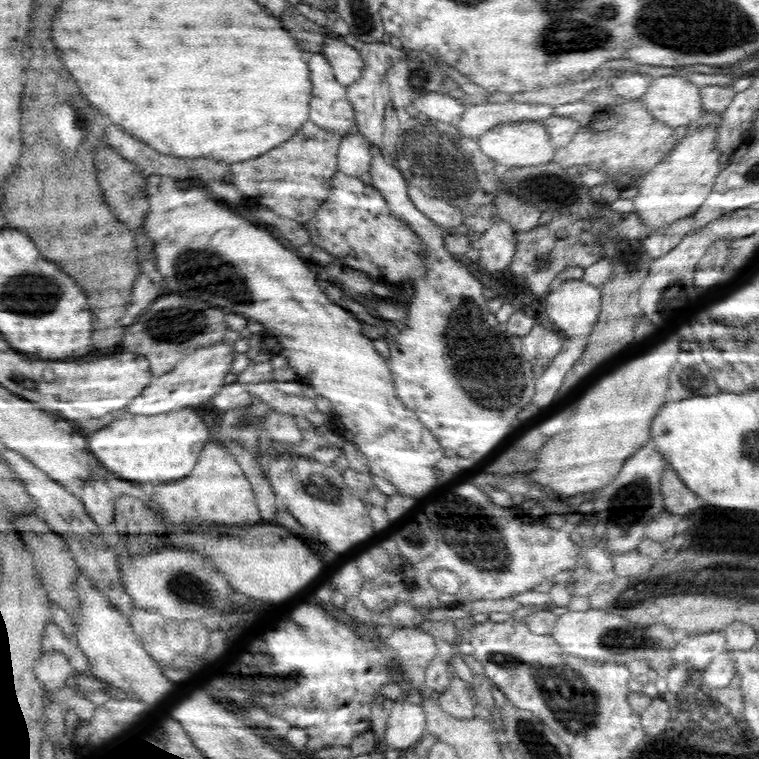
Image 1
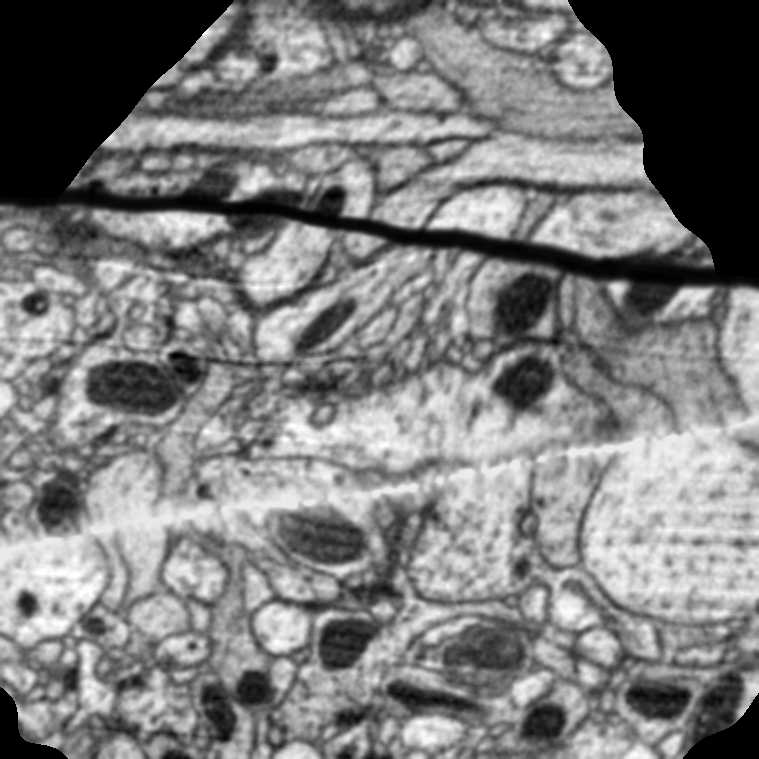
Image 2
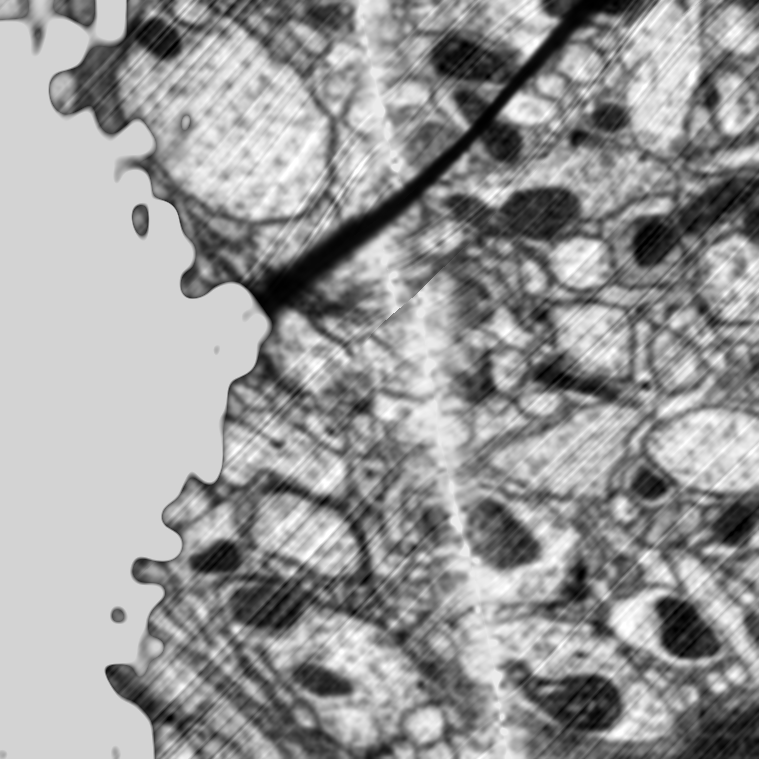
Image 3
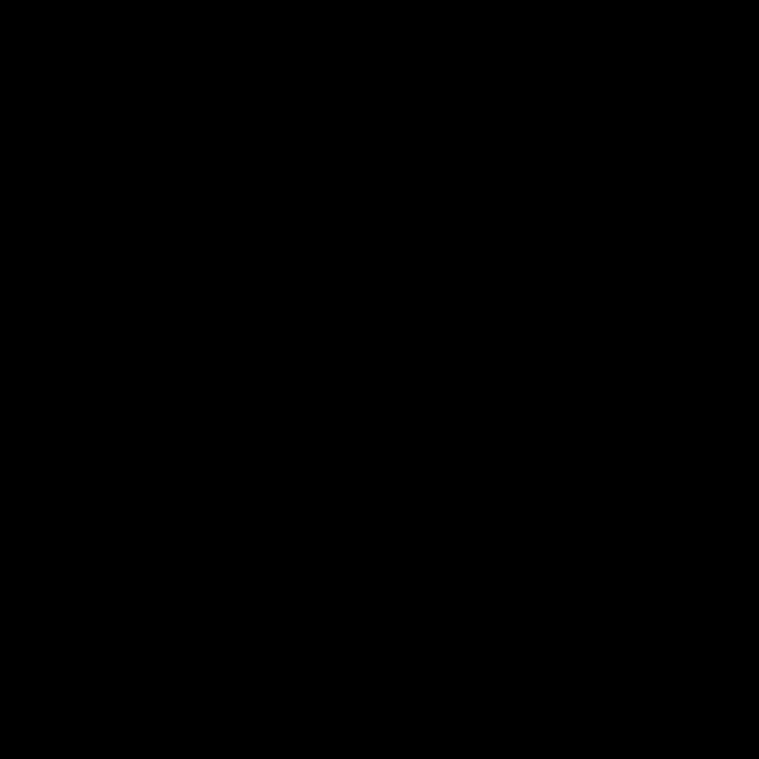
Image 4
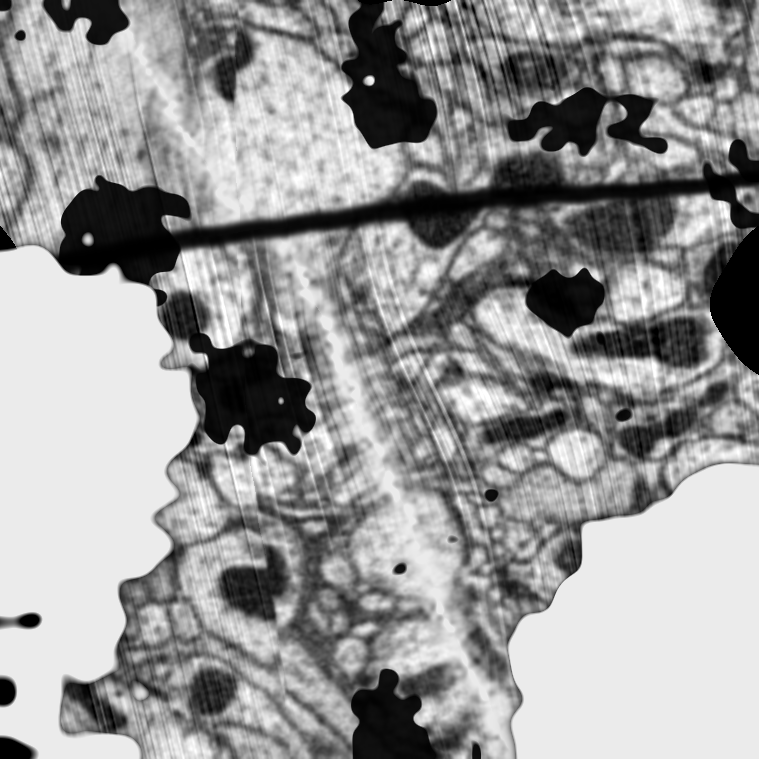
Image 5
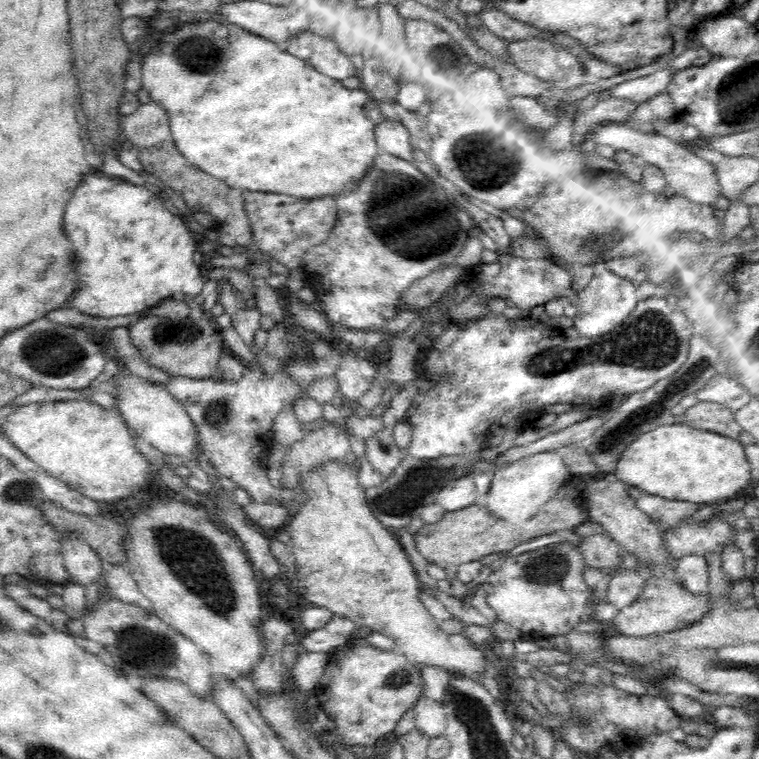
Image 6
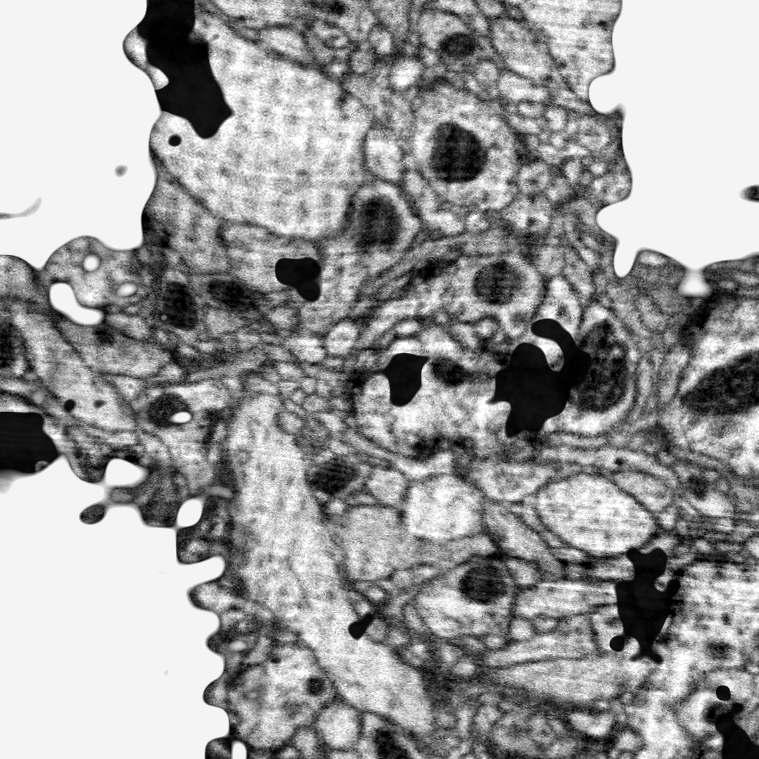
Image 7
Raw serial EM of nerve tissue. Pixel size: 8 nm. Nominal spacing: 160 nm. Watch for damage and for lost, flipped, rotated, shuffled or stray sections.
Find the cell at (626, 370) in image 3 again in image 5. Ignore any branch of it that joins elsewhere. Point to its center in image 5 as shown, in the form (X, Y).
(641, 363)

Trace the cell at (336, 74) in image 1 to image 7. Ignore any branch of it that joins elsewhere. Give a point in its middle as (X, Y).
(383, 156)

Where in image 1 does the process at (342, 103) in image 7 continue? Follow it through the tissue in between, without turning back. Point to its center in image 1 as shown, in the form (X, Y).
(196, 65)

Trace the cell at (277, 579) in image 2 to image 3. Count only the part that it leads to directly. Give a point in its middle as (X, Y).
(535, 279)

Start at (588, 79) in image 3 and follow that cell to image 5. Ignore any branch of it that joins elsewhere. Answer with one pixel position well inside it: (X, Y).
(652, 76)

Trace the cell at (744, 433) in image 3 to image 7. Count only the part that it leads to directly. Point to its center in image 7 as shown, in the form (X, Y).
(588, 513)

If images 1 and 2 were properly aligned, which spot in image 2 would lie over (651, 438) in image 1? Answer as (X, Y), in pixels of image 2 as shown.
(99, 549)

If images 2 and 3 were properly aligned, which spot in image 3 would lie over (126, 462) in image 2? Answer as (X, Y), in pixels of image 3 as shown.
(553, 474)

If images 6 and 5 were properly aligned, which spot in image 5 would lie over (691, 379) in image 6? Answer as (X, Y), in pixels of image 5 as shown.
(727, 386)

